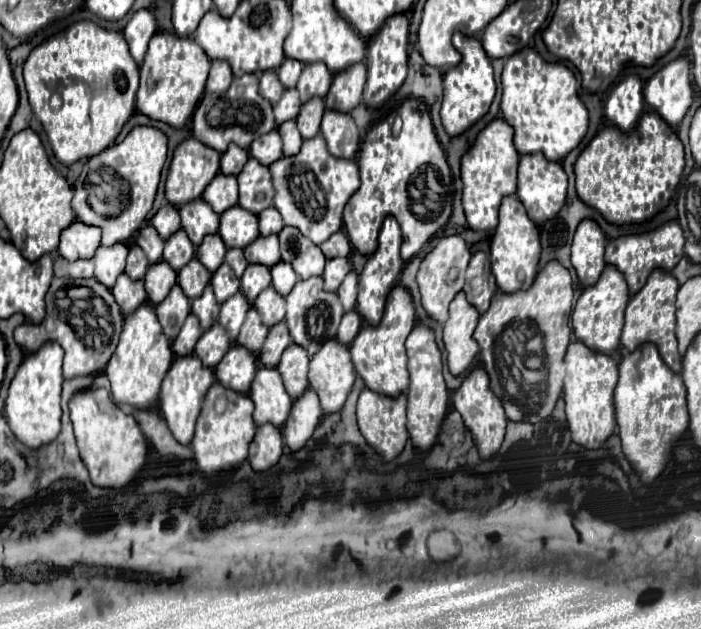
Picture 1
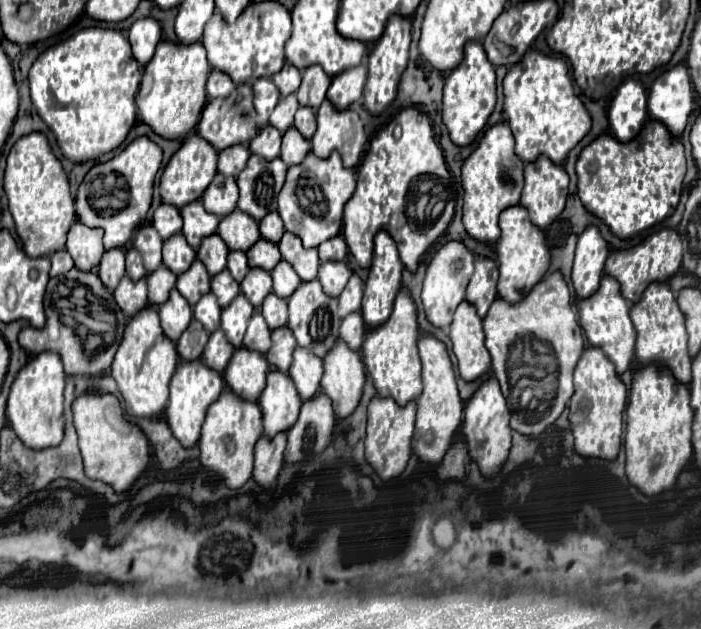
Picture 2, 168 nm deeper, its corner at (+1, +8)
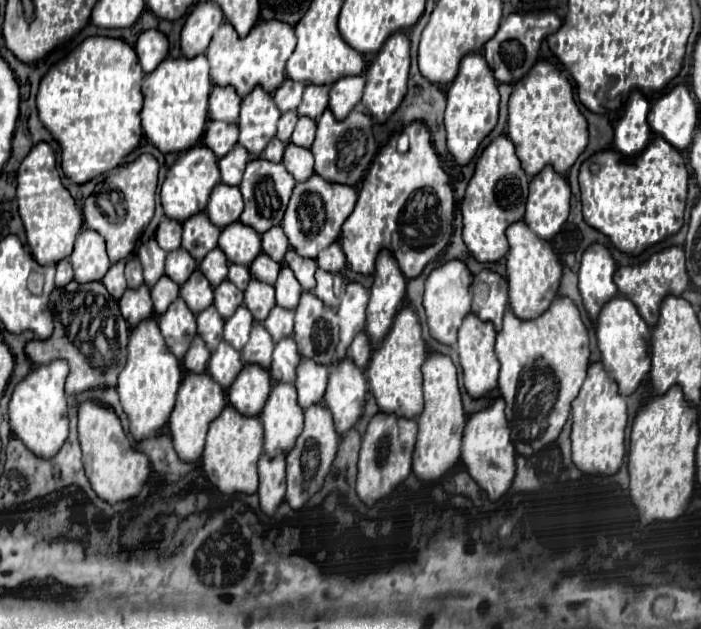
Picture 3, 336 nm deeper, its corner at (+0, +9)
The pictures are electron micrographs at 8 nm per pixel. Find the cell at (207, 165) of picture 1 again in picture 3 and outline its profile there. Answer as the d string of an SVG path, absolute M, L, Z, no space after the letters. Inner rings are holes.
M197 145L191 147L189 151L183 151L177 161L169 167L165 183L161 187L161 205L163 211L169 219L177 219L177 221L185 221L187 217L199 213L205 209L207 199L211 189L219 183L219 167L217 167L217 157L213 155L213 151L209 151L209 147L205 145Z

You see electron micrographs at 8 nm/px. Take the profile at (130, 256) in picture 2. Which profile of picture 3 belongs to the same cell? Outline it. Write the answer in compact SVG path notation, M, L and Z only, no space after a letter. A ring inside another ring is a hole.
M129 257L127 265L125 265L125 277L127 277L127 285L131 289L137 289L143 283L143 267L139 263L137 257Z

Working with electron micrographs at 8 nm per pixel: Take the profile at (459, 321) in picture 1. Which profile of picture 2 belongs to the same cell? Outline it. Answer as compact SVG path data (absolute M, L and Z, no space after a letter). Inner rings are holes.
M462 302L454 314L450 326L450 340L454 344L454 354L458 358L460 376L466 382L474 382L486 372L490 372L490 352L484 346L482 318L472 304Z

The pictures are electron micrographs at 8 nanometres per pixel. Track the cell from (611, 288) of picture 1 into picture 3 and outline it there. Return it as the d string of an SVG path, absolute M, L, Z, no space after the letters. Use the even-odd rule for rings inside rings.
M625 295L611 297L595 321L597 327L597 343L601 351L601 361L609 369L611 377L617 381L621 395L629 395L637 389L643 377L649 373L649 327L641 319L637 307L625 299Z

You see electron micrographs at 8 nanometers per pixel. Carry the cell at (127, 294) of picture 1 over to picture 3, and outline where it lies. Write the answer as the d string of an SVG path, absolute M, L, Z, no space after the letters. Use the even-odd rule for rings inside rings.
M141 285L137 289L127 289L125 295L119 299L121 315L129 323L129 327L135 327L139 321L153 315L153 303L151 303L151 289L147 285Z

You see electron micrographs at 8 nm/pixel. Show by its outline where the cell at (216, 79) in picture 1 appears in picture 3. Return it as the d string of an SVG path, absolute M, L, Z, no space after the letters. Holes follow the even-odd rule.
M213 85L213 91L209 95L209 117L225 123L237 123L239 103L241 97L237 95L237 91L233 91L233 87Z

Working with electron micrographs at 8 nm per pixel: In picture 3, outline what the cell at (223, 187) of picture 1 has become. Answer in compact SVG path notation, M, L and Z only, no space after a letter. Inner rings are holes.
M219 183L211 191L211 197L209 197L205 213L209 215L209 219L211 219L213 225L217 225L217 227L223 229L229 223L237 221L239 215L241 215L241 211L243 211L243 197L241 197L239 187Z

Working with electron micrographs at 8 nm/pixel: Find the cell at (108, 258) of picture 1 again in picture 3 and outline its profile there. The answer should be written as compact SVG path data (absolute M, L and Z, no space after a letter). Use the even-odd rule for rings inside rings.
M125 261L121 263L113 263L107 271L107 275L101 279L101 283L107 287L107 291L119 299L123 295L123 291L127 289L127 283L125 283L125 275L123 275L123 267L125 267Z

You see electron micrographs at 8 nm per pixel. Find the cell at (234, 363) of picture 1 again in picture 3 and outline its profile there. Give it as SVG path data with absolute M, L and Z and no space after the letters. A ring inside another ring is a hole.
M245 365L245 371L241 371L241 375L237 375L233 381L233 387L229 387L227 397L241 415L259 415L269 397L269 391L269 371L265 367Z

